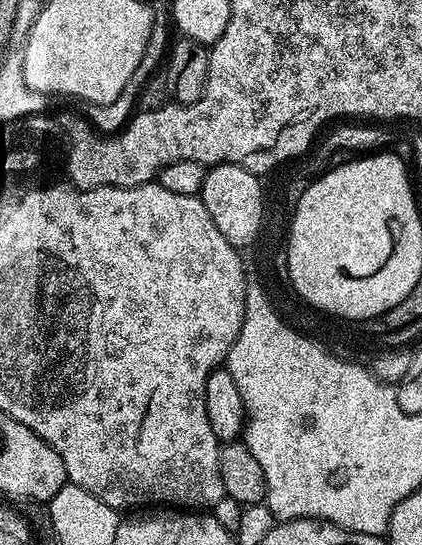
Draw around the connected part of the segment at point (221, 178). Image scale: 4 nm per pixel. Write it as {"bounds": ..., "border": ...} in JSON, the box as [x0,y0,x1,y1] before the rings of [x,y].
{"bounds":[200,162,264,248],"border":[[[227,162],[209,167],[204,176],[204,184],[200,191],[204,208],[208,208],[212,224],[220,228],[220,236],[224,236],[224,240],[228,240],[228,244],[235,248],[250,248],[259,240],[264,199],[262,200],[262,186],[258,182],[261,182],[259,175]]]}

